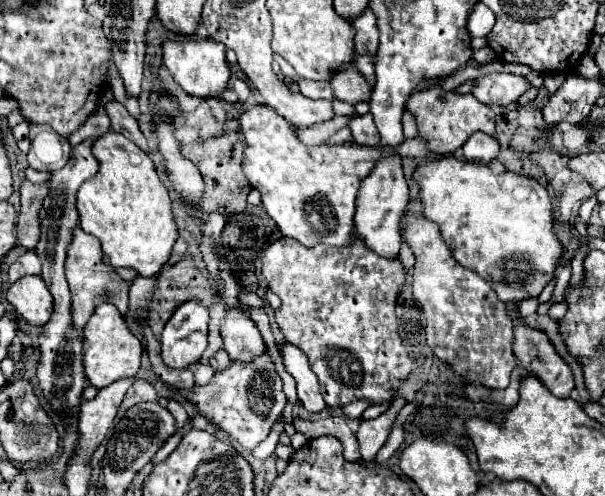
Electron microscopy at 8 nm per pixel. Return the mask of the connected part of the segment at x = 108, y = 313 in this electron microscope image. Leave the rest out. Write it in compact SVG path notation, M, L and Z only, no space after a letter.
M102 303L94 309L90 321L84 327L86 341L84 341L84 373L90 385L102 389L118 379L136 377L140 369L142 357L142 343L132 335L124 317L112 303Z

